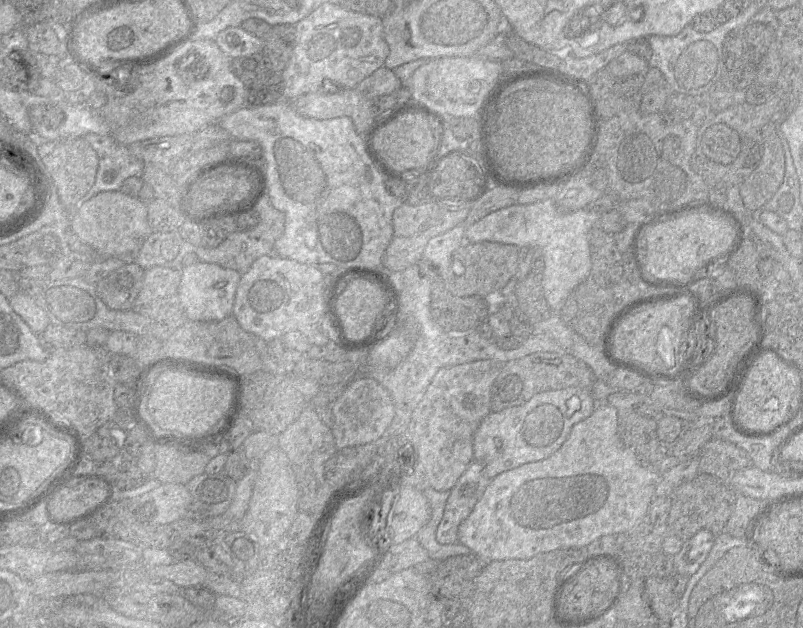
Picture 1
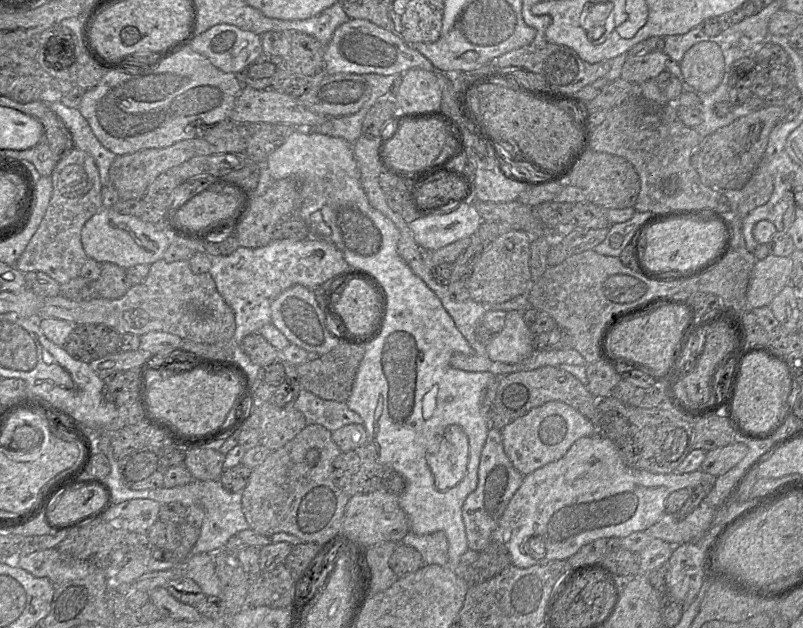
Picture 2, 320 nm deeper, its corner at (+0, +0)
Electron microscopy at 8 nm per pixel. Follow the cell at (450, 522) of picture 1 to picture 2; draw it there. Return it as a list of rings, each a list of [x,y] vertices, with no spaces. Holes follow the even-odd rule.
[[[490,427],[480,455],[477,486],[467,496],[462,506],[467,545],[470,550],[477,552],[481,551],[491,541],[492,533],[498,527],[504,510],[521,486],[524,477],[514,468],[505,454],[500,431]]]

